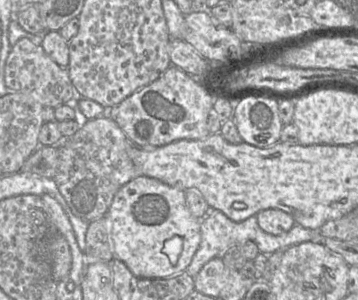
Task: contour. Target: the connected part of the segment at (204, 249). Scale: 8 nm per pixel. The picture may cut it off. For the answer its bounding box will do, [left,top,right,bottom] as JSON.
[186,210,322,278]

